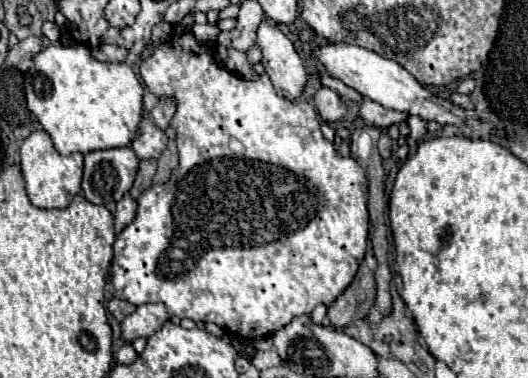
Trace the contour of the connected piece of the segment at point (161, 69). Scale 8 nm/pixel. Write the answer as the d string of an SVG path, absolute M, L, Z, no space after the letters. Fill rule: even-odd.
M190 32L172 38L170 42L164 42L156 46L154 54L140 64L140 76L150 88L150 92L158 96L174 96L178 100L178 110L172 118L172 126L176 128L176 144L180 154L180 164L176 170L172 170L172 176L166 184L150 186L140 198L138 198L138 212L132 224L128 224L114 242L114 258L110 270L114 272L112 284L114 284L114 296L128 300L132 304L144 304L144 302L162 302L166 304L168 312L178 318L190 318L194 322L214 322L220 328L240 334L244 338L260 338L270 336L278 328L286 326L294 316L308 314L314 310L316 304L330 306L332 300L336 300L346 288L348 282L352 282L366 246L368 246L368 230L370 230L370 218L366 208L368 198L368 174L366 170L352 158L352 156L338 156L336 146L328 142L320 132L320 118L312 104L308 102L290 102L276 94L270 78L266 74L258 76L256 80L242 80L234 74L230 74L226 68L218 66L214 60L214 48L208 44L198 44ZM170 192L170 214L172 214L172 236L170 230L166 230L166 200L164 196Z

